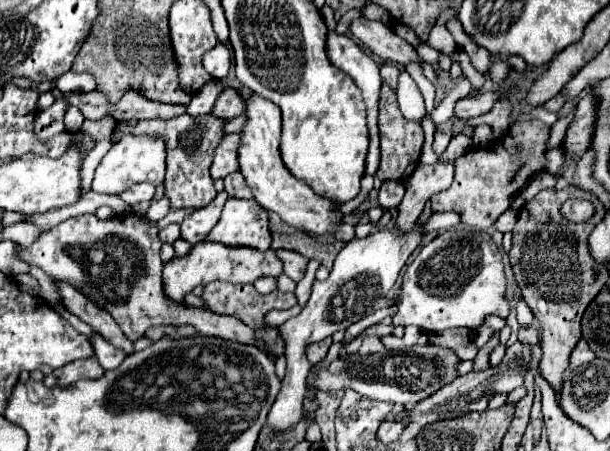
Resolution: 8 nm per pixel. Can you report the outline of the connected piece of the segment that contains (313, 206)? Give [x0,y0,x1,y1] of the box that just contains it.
[239,96,343,236]

